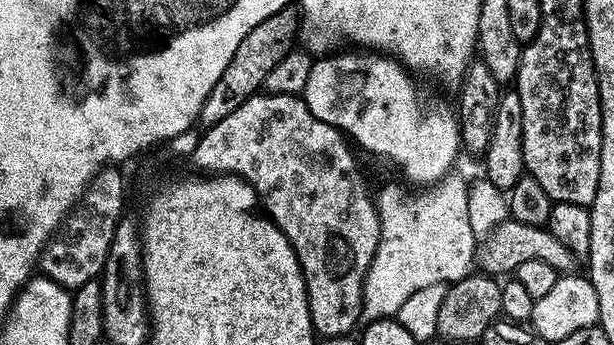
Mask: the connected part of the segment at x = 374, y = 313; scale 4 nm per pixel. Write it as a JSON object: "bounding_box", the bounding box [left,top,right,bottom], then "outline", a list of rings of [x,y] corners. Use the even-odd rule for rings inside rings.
{"bounding_box":[363,175,509,323],"outline":[[[447,175],[411,199],[394,187],[377,196],[382,240],[364,285],[363,320],[374,323],[394,319],[414,293],[428,286],[453,285],[467,279],[476,267],[480,239],[509,220],[505,192],[487,179],[480,179],[469,191],[465,181],[456,176]]]}

